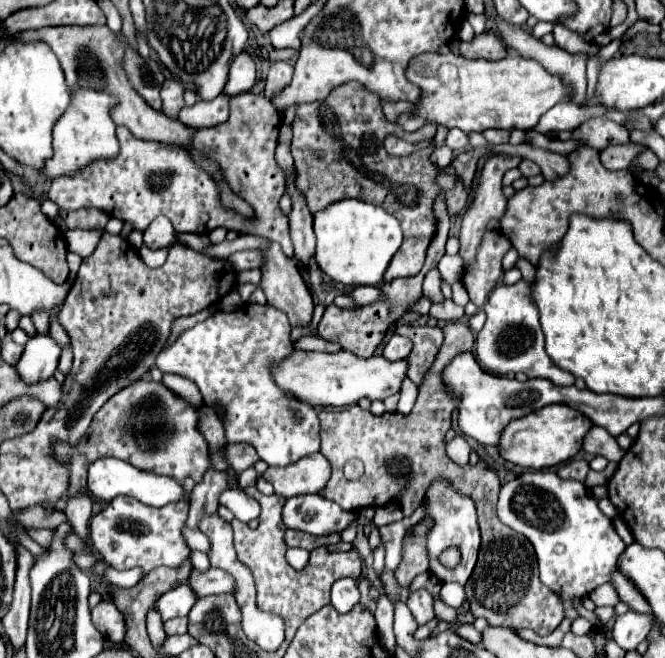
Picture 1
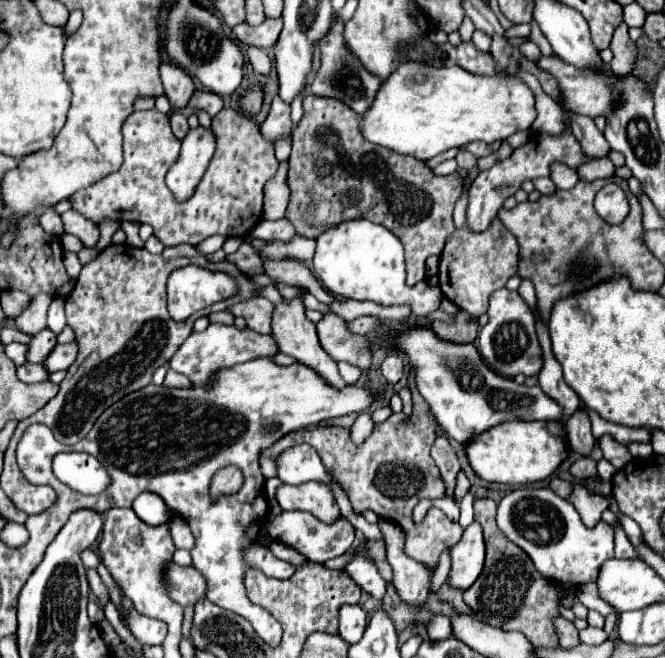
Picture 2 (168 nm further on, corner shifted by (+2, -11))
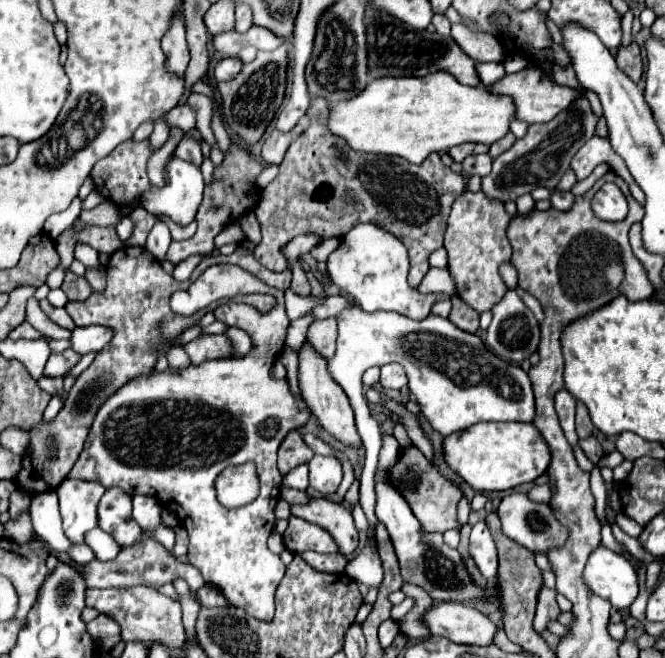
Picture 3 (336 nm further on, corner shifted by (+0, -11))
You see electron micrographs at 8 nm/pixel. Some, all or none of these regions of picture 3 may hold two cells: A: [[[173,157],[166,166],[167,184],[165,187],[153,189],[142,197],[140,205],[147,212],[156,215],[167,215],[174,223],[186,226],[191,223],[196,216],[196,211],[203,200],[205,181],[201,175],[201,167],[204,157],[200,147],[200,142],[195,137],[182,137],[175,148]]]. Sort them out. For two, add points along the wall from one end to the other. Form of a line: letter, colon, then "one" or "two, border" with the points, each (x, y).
A: two, border (174, 154), (187, 160), (199, 166)

